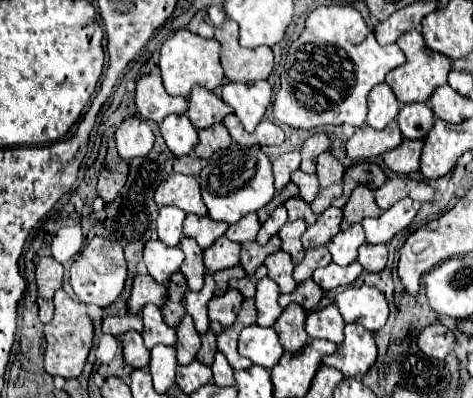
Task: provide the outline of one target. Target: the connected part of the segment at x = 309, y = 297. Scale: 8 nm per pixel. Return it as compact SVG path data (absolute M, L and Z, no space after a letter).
M308 279L306 283L298 285L298 289L294 291L294 295L290 295L290 301L286 301L286 305L298 303L304 307L304 311L312 311L312 309L316 309L316 305L320 303L322 297L324 297L324 291L312 279Z

